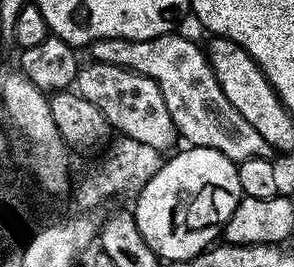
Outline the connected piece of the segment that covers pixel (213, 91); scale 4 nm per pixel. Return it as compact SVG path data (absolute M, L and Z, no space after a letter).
M173 31L141 41L121 37L98 39L90 46L90 57L92 61L117 65L138 75L146 75L146 79L154 79L158 91L162 91L162 99L166 99L177 134L183 140L185 137L189 146L213 149L237 163L251 157L271 158L272 146L254 131L254 127L250 127L250 123L246 123L246 119L242 119L242 115L238 115L238 107L226 99L226 91L222 91L218 83L207 52L201 46L199 49L190 38L178 34Z

